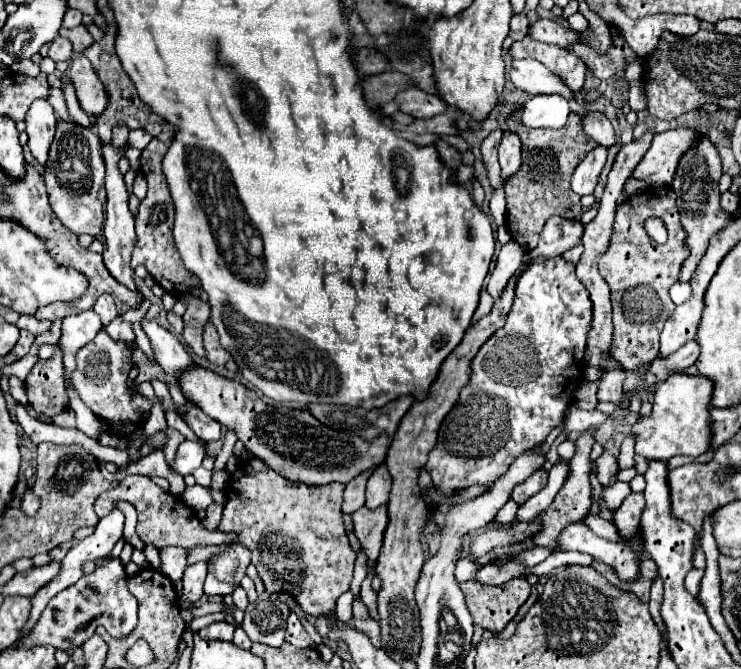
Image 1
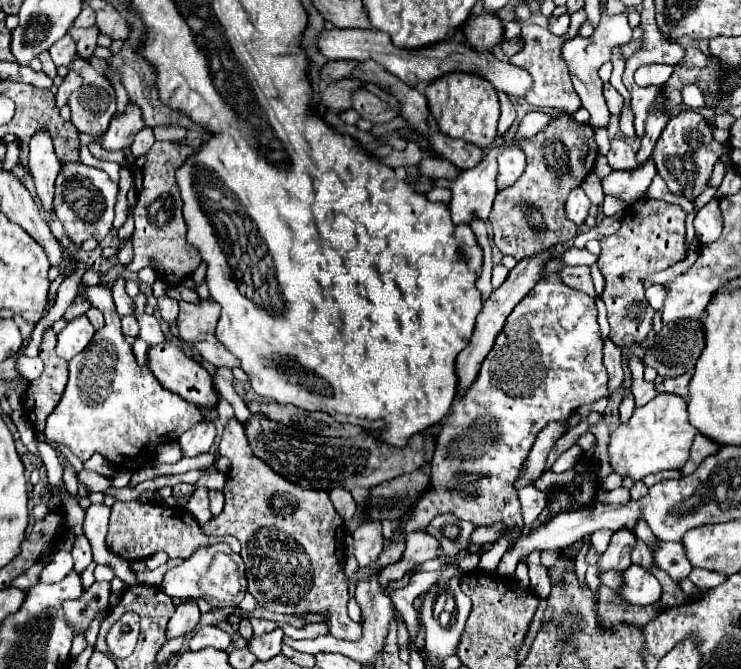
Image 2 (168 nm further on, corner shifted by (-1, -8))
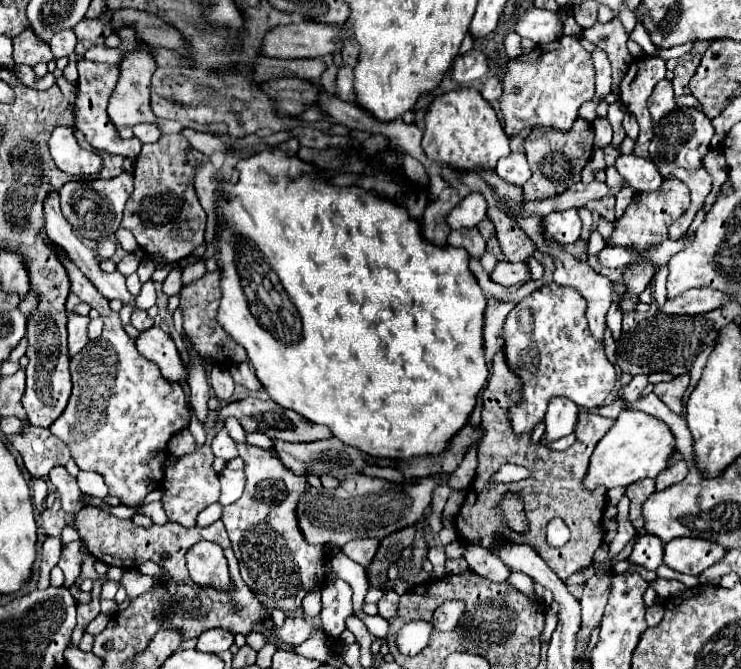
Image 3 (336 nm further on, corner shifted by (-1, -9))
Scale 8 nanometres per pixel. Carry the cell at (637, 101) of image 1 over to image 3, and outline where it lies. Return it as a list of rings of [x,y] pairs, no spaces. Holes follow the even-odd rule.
[[[641,56],[631,62],[621,85],[621,102],[639,122],[637,142],[649,142],[653,136],[651,116],[647,110],[647,98],[651,96],[655,84],[665,78],[665,60],[659,56]]]

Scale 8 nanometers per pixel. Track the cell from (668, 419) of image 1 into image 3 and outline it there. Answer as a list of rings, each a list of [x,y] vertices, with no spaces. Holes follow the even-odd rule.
[[[621,410],[615,426],[601,438],[591,456],[585,488],[593,490],[599,484],[607,488],[615,486],[627,488],[637,480],[657,478],[657,474],[667,468],[673,452],[675,452],[675,436],[665,422],[641,410]]]

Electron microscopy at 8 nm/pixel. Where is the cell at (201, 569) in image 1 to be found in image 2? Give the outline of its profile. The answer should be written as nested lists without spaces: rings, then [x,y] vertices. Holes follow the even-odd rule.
[[[193,601],[179,605],[177,611],[173,613],[173,617],[167,623],[167,639],[181,637],[181,635],[187,635],[187,633],[195,631],[195,627],[199,623],[199,617],[201,617],[201,613],[199,613],[199,609]]]

